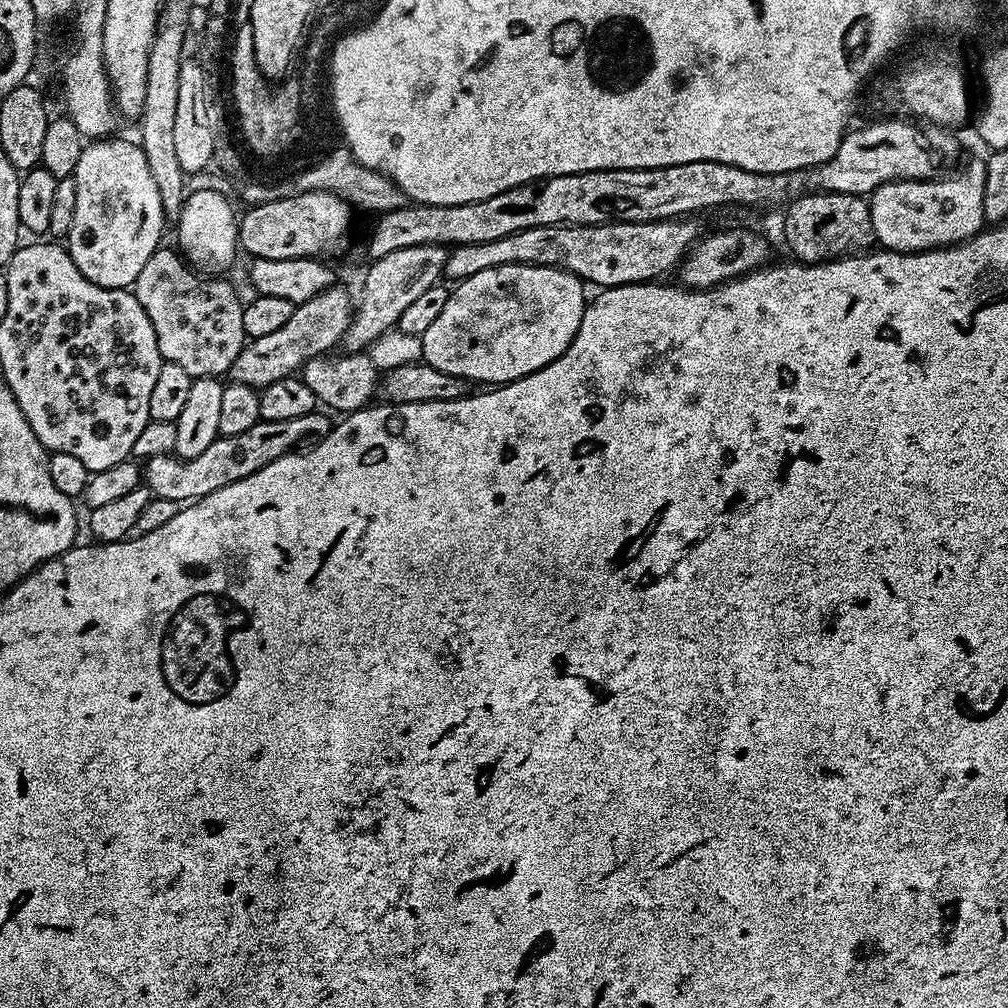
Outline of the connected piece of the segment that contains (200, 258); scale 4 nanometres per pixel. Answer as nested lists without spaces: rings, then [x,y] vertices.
[[[200,188],[197,192],[189,191],[184,198],[184,205],[180,216],[174,221],[176,228],[176,240],[178,251],[185,261],[195,271],[209,277],[220,278],[231,269],[233,262],[238,259],[240,248],[240,226],[238,223],[238,212],[232,209],[232,204],[216,188]]]

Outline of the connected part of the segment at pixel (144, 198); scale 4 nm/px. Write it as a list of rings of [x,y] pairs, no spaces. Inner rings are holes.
[[[96,138],[85,143],[82,158],[76,167],[76,201],[74,202],[74,222],[66,237],[66,247],[72,255],[74,266],[82,270],[90,282],[103,288],[128,288],[135,285],[146,258],[161,247],[160,235],[164,232],[166,217],[162,210],[162,198],[158,198],[158,185],[146,166],[146,154],[139,143],[117,138]]]

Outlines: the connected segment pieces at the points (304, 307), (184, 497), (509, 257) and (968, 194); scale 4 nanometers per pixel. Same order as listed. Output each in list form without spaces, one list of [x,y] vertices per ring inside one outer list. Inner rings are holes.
[[[333,286],[322,294],[314,294],[314,298],[293,307],[290,319],[279,330],[257,340],[248,340],[238,358],[234,358],[231,379],[259,390],[293,375],[307,360],[331,353],[335,349],[332,347],[343,341],[354,311],[354,300],[340,287]]]
[[[317,410],[302,414],[302,418],[290,418],[287,422],[261,420],[242,434],[218,435],[196,458],[181,460],[175,454],[149,456],[142,464],[143,483],[152,491],[152,495],[158,498],[181,502],[200,500],[214,490],[222,490],[222,486],[230,486],[230,482],[242,482],[242,478],[258,474],[262,466],[270,466],[270,462],[278,458],[289,456],[305,446],[319,444],[328,437],[334,427],[334,420],[331,418],[333,419],[327,411]]]
[[[692,218],[650,222],[611,220],[609,224],[547,224],[523,228],[494,242],[455,245],[446,258],[444,272],[456,277],[461,273],[473,276],[478,270],[490,270],[494,266],[533,264],[566,270],[589,285],[597,284],[595,287],[600,290],[647,284],[667,277],[664,275],[687,256],[698,239],[694,221]]]
[[[983,159],[972,160],[964,169],[961,170],[957,176],[952,176],[949,180],[945,178],[933,178],[930,180],[895,180],[889,184],[884,184],[881,188],[877,188],[872,193],[869,203],[870,218],[873,220],[873,234],[875,236],[875,243],[881,249],[889,252],[928,252],[931,248],[947,248],[950,244],[960,244],[964,240],[976,235],[985,227],[986,221],[983,212],[983,187],[986,184],[986,170],[987,166]]]

